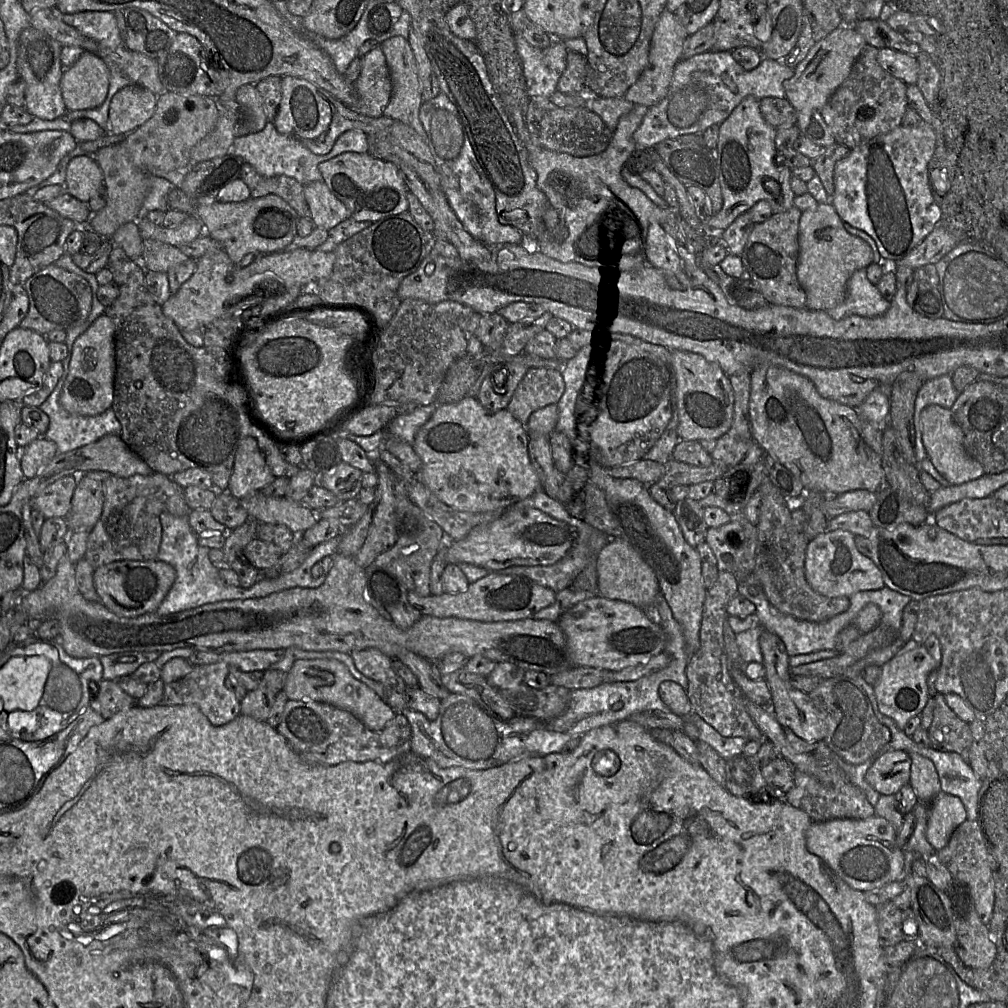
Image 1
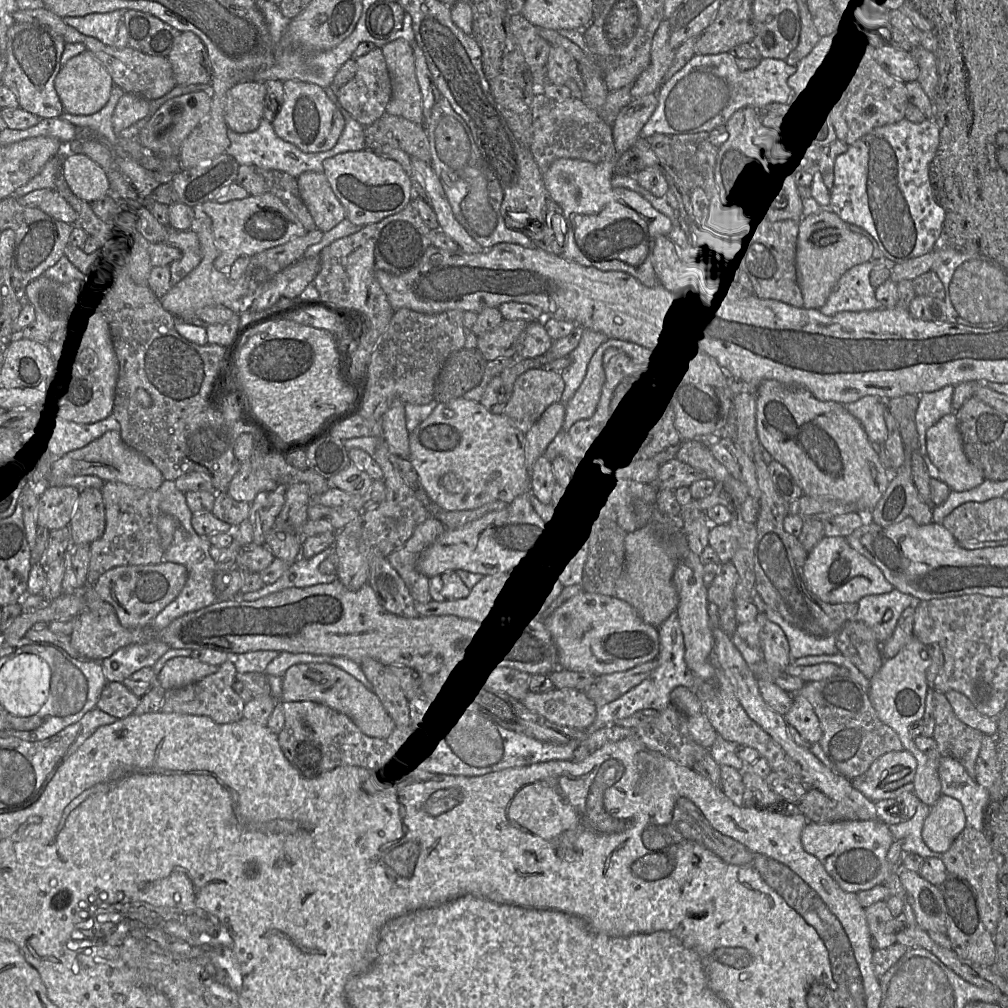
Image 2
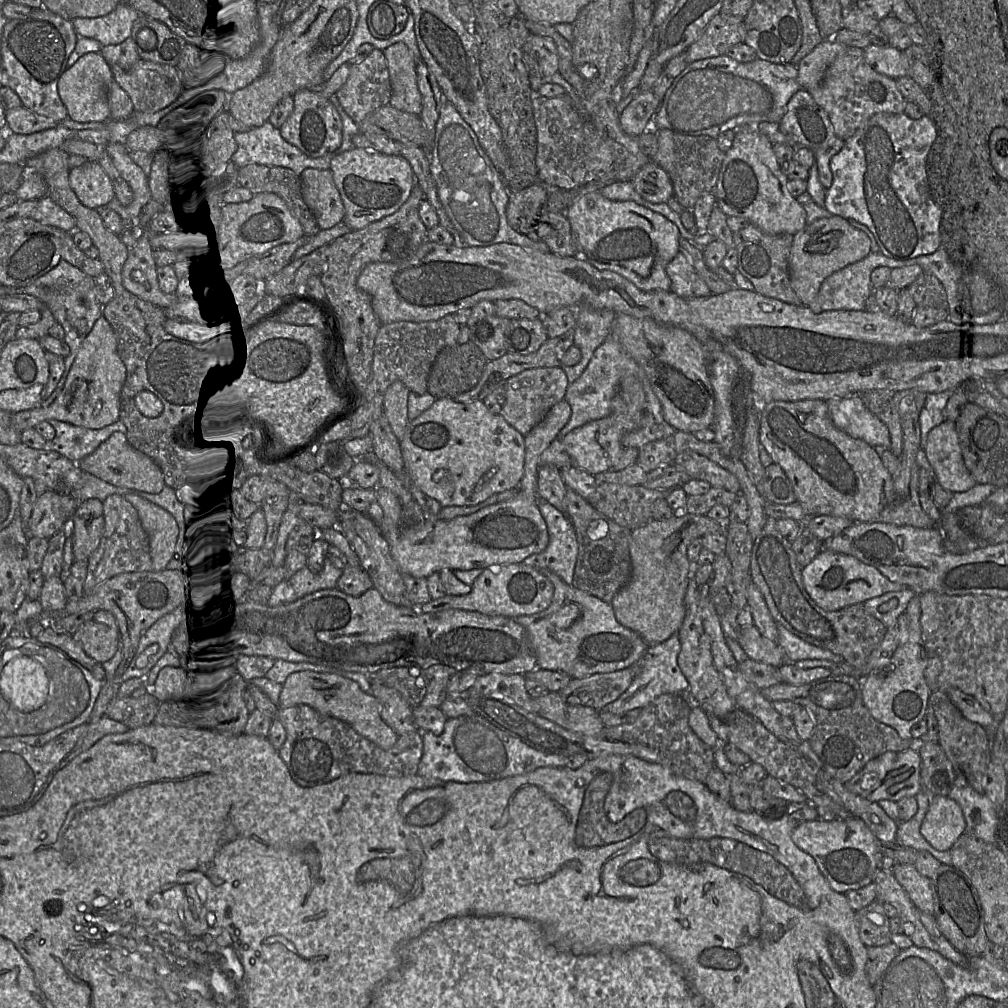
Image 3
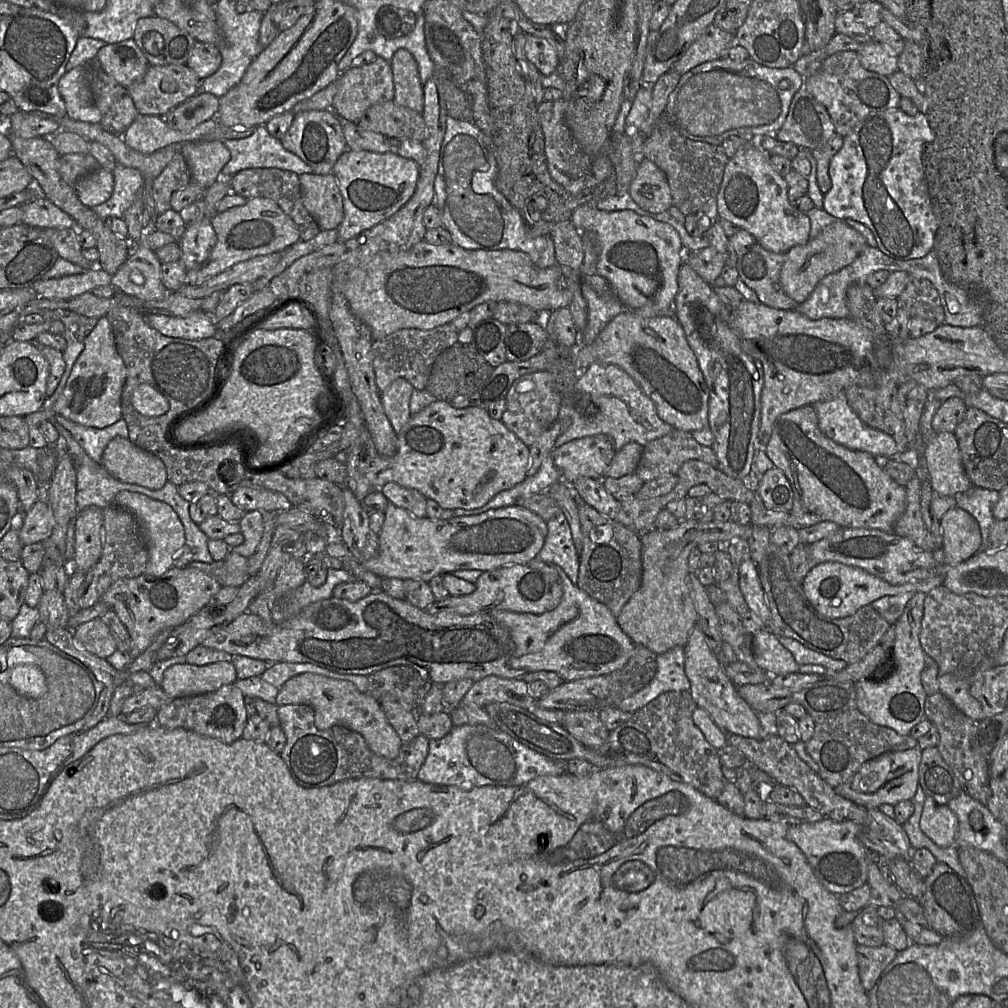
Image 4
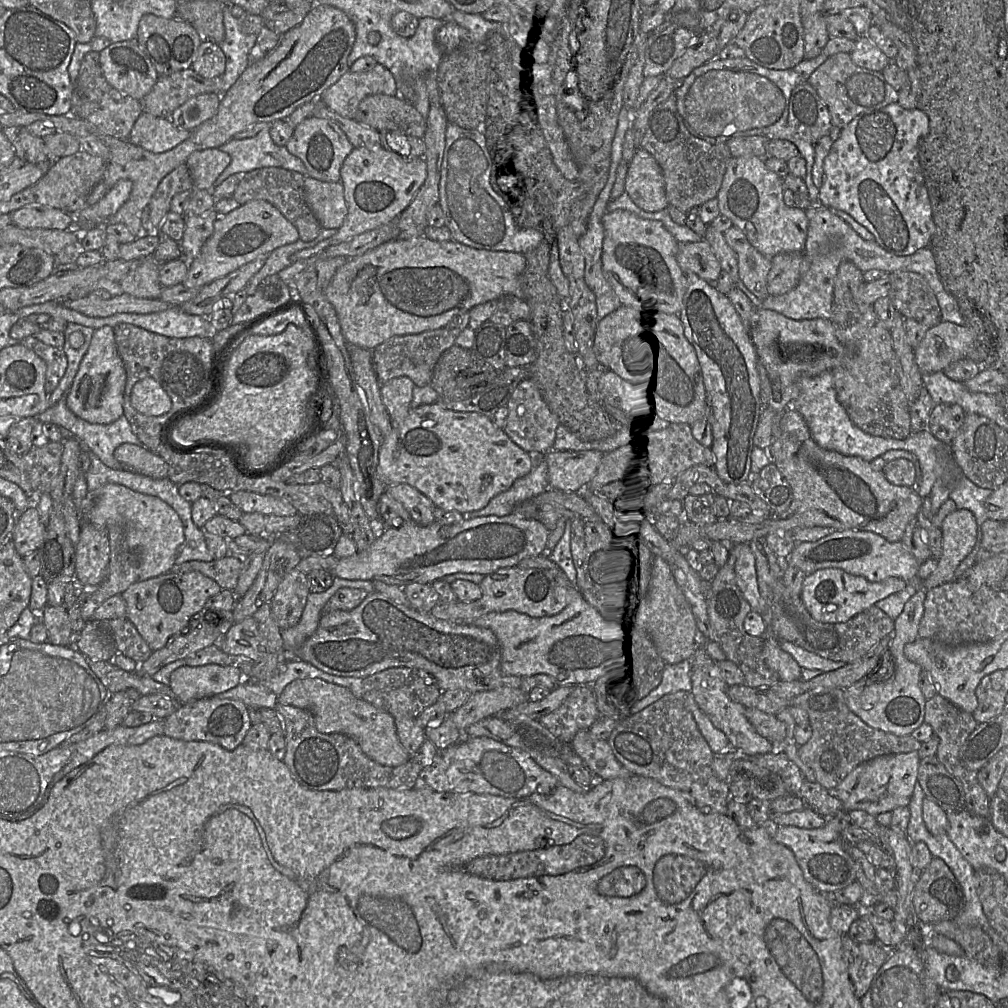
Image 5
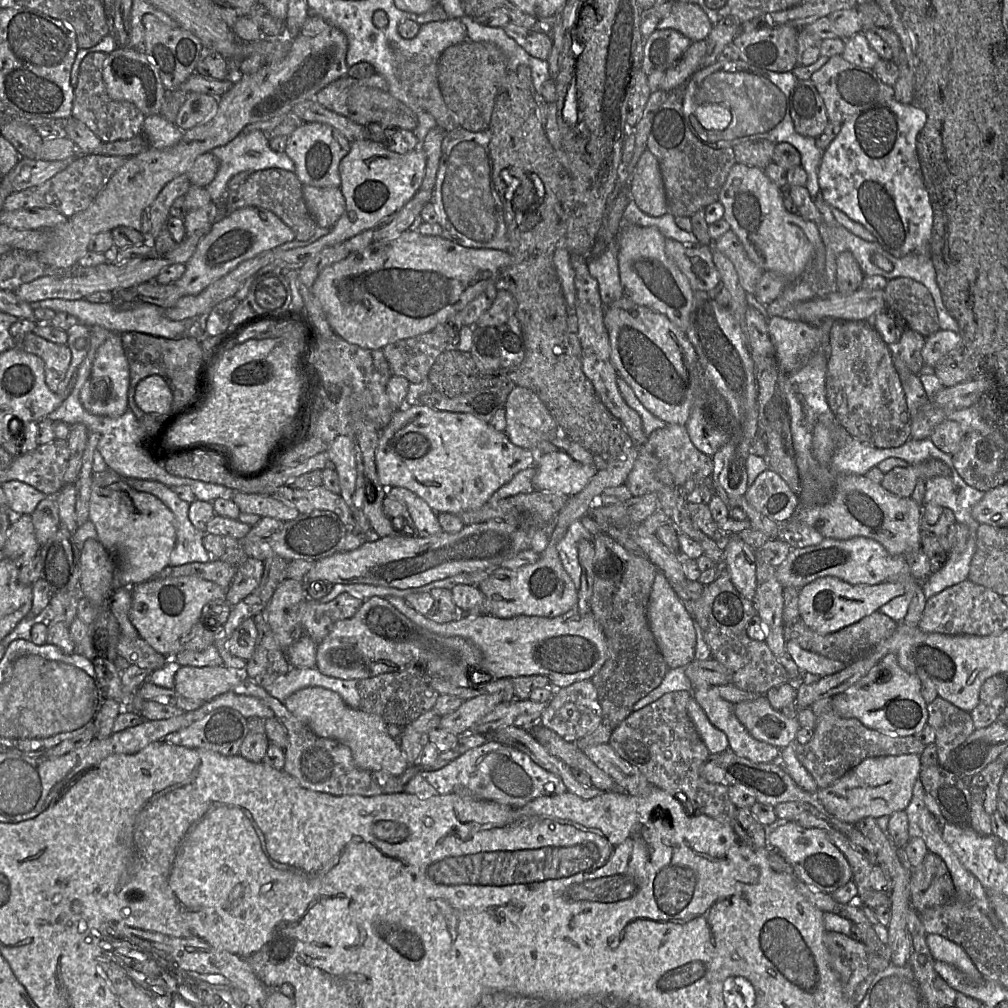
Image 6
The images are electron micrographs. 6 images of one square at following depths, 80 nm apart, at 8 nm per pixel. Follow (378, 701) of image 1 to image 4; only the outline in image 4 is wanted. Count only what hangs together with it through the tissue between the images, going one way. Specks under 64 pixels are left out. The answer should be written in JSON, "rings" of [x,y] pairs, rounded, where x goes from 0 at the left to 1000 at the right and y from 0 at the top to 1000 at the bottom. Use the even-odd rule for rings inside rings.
{"rings":[[[304,667],[286,674],[277,684],[275,700],[301,698],[312,705],[314,723],[324,724],[330,720],[340,720],[355,726],[362,733],[366,743],[375,750],[393,752],[397,747],[399,735],[386,717],[377,697],[364,687],[358,687],[347,676],[334,675]]]}

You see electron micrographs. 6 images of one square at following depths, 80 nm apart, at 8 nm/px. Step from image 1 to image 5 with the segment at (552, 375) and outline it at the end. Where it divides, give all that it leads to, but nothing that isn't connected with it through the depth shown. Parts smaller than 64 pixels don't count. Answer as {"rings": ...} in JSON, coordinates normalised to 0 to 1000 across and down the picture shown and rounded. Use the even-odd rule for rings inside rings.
{"rings":[[[518,377],[507,391],[504,400],[504,412],[499,427],[515,443],[523,448],[544,449],[549,445],[552,427],[556,419],[539,396],[531,379]]]}

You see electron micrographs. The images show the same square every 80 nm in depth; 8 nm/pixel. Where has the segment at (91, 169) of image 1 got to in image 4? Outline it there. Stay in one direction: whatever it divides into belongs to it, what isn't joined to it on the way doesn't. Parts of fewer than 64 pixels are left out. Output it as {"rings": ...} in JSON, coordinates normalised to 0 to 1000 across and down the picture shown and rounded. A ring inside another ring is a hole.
{"rings":[[[100,166],[82,175],[73,185],[80,201],[88,206],[105,200],[112,191],[112,172]]]}

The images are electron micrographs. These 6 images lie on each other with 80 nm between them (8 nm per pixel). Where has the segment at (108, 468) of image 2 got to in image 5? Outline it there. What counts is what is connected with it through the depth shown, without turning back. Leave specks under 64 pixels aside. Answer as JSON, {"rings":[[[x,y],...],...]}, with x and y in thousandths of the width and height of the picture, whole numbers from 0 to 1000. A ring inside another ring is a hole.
{"rings":[[[123,439],[113,447],[114,455],[127,466],[151,475],[167,473],[167,461],[156,450],[142,442]]]}

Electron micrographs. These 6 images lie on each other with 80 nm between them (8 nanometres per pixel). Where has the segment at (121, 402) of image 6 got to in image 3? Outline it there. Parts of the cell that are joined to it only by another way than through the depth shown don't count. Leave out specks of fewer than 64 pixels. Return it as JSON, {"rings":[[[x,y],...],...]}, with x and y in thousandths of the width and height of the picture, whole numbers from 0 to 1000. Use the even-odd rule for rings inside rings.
{"rings":[[[100,313],[81,338],[63,385],[54,399],[48,404],[38,403],[12,410],[12,420],[19,428],[34,425],[38,420],[49,416],[86,426],[101,426],[118,417],[119,392],[124,377],[125,364],[117,351],[113,327]]]}

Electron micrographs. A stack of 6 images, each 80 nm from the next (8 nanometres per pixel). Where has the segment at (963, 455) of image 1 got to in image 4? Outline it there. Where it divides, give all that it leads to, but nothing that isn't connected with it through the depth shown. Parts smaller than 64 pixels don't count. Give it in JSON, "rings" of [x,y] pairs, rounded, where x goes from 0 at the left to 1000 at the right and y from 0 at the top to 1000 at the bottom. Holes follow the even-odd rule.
{"rings":[[[946,429],[928,430],[917,440],[916,457],[925,485],[931,490],[946,492],[964,482]]]}

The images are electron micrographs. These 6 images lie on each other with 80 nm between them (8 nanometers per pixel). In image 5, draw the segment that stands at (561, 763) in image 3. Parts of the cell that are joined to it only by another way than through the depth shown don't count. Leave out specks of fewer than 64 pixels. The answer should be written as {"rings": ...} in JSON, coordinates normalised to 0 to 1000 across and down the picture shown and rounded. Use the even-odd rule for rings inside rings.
{"rings":[[[462,731],[440,744],[435,744],[430,757],[417,768],[420,777],[432,786],[471,787],[519,793],[530,787],[544,788],[556,777],[535,760],[524,747],[484,731]]]}

